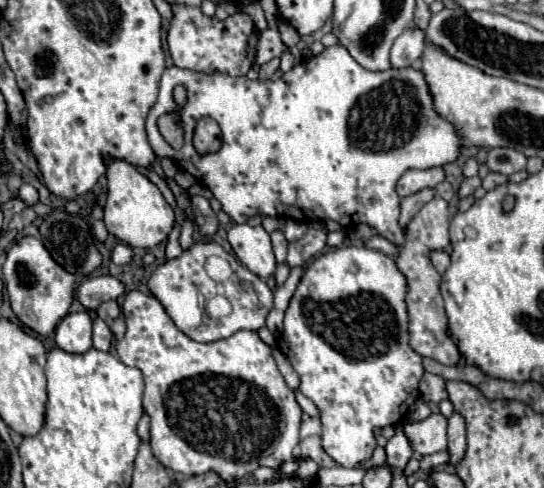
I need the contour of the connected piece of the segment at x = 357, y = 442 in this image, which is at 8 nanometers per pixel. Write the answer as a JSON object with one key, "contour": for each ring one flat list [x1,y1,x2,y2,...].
{"contour":[[338,247,332,249,320,257,316,257,308,269,304,271,298,289,288,305,286,317,284,317,284,329,278,341,280,351,290,359,294,371,300,375,300,391,316,403,320,409,320,419,322,419,322,447,324,451,342,467,358,467,362,459,372,457,372,451,376,447,374,439,374,429,382,429,386,425,398,425,406,417,408,407,418,399,418,381,424,373,422,369,422,357,410,347,408,343,408,309,406,309,406,293,408,293,408,283,402,271,396,267,396,261,382,251,368,249,368,247]]}

